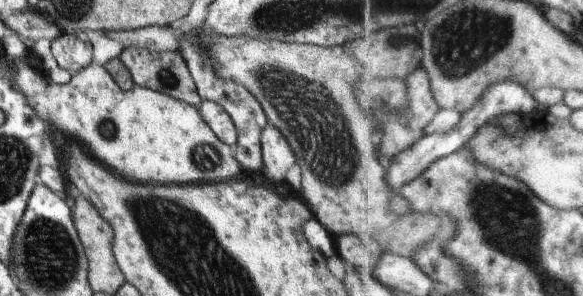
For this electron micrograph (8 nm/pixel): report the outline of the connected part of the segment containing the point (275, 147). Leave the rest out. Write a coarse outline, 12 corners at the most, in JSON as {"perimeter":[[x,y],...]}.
{"perimeter":[[268,120],[261,137],[262,175],[286,179],[296,157]]}

